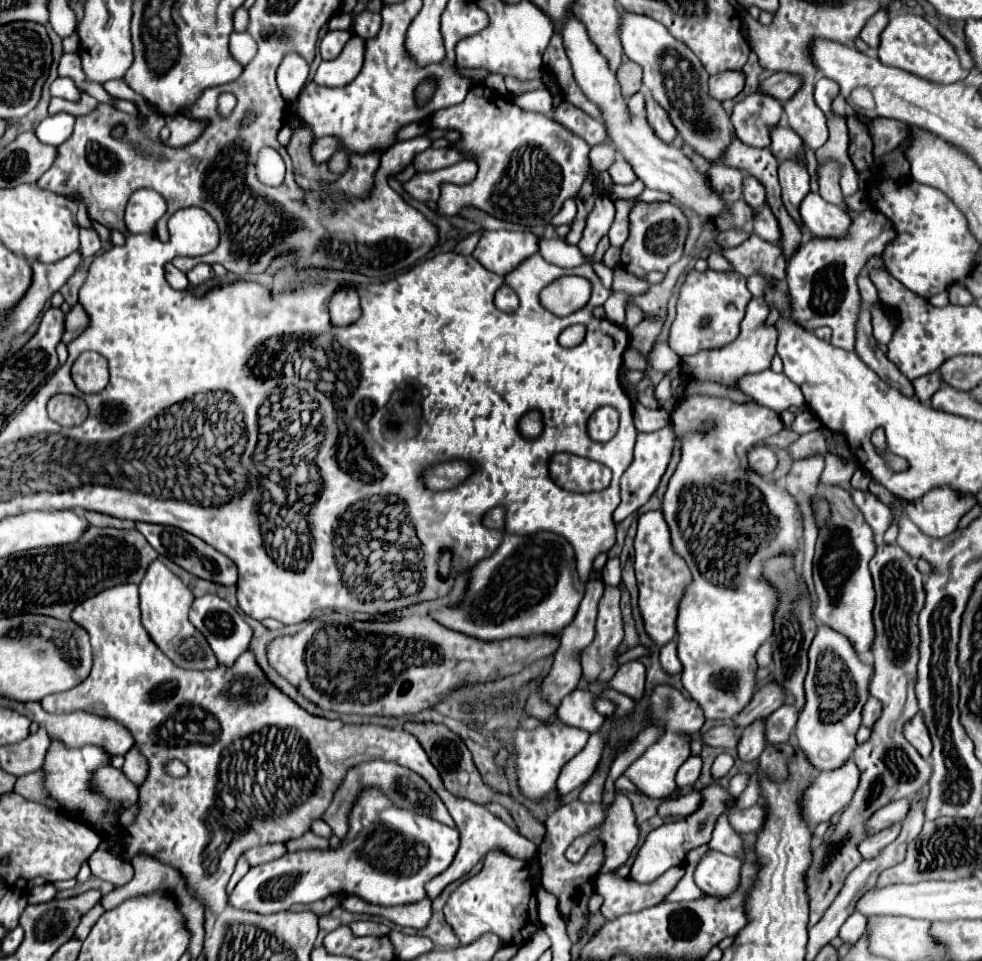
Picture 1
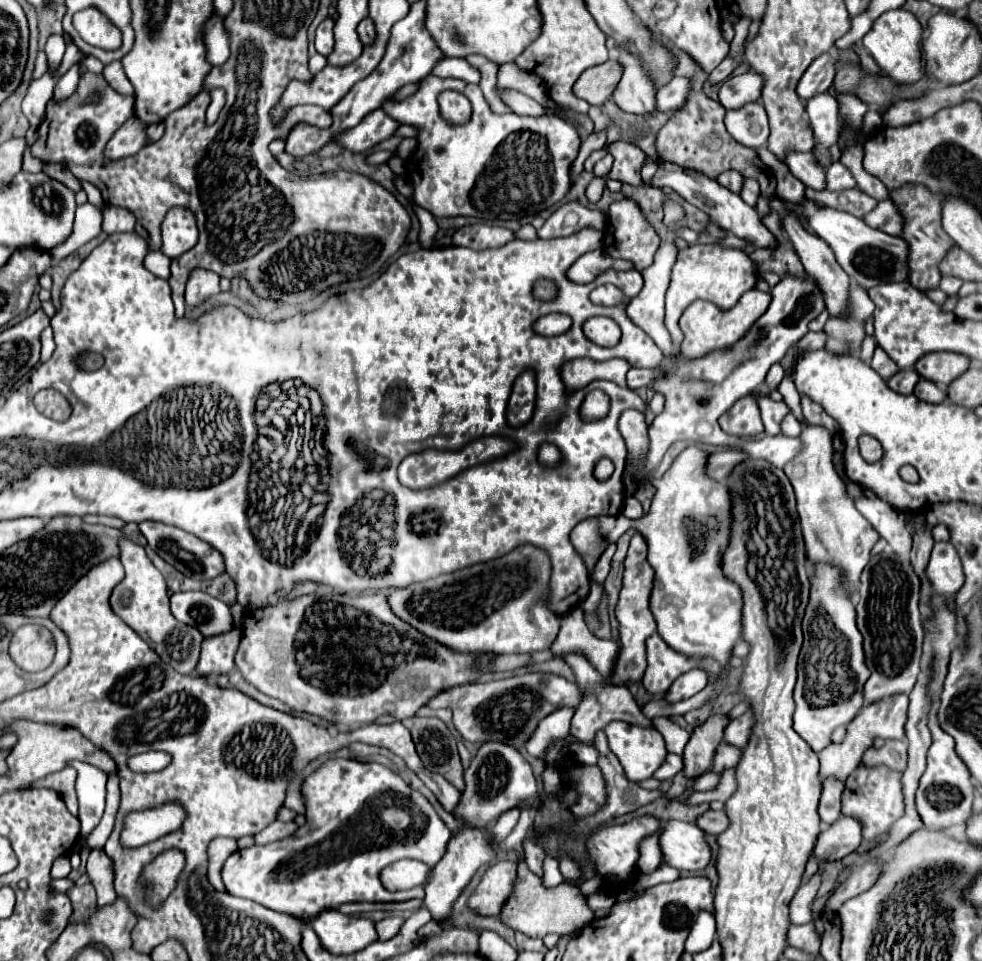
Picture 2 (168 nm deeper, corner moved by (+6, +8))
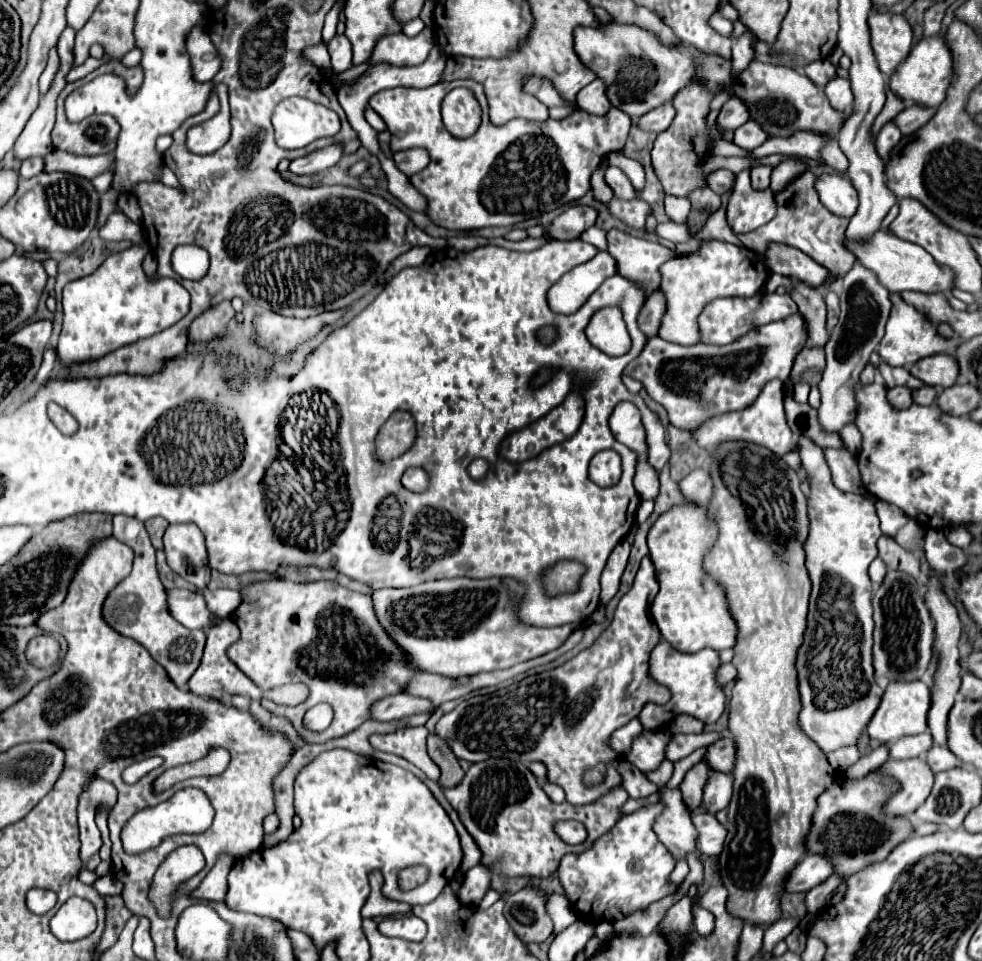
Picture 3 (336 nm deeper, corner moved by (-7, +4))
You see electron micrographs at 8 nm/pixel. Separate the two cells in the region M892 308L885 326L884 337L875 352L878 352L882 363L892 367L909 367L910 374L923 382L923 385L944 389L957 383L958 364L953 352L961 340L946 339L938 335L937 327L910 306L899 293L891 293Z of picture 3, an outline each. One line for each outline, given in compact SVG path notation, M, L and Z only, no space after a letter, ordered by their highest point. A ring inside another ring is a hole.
M891 293L890 299L892 301L890 317L885 326L884 337L875 351L878 352L882 363L892 367L912 367L916 362L932 354L951 353L961 344L961 340L957 338L946 339L939 336L937 327L920 314L920 311L915 310L915 307L904 302L899 293Z
M950 352L932 354L909 367L910 374L923 382L923 385L944 389L957 383L958 364Z

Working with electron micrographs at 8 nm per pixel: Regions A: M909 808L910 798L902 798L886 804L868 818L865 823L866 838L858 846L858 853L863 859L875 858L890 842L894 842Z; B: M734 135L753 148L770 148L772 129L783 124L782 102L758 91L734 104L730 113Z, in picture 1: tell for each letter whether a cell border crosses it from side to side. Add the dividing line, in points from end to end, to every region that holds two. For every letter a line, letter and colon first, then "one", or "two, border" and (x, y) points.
A: two, border (901, 823), (893, 822), (866, 837)
B: one

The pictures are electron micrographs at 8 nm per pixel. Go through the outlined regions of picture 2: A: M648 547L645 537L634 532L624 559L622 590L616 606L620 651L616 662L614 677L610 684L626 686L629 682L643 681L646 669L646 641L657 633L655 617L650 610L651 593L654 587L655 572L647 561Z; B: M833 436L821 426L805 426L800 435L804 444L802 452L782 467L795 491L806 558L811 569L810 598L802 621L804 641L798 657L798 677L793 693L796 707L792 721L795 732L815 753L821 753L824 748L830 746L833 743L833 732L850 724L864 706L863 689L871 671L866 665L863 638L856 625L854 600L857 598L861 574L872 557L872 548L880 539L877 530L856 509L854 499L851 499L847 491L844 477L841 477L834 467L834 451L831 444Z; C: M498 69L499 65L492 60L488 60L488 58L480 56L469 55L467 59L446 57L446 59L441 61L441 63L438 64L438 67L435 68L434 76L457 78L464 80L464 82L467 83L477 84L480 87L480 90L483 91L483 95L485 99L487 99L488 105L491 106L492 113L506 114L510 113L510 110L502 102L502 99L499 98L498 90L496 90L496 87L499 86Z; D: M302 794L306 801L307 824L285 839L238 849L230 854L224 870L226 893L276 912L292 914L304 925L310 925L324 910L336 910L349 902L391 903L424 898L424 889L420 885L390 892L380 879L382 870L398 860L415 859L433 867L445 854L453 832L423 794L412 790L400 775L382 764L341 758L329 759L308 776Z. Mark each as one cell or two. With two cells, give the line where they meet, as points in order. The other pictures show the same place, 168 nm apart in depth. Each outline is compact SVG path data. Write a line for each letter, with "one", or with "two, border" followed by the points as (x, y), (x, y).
A: one
B: two, border (810, 568), (820, 563), (835, 567), (840, 576), (837, 588), (853, 600)
C: two, border (465, 59), (479, 70), (480, 78), (478, 84)
D: one

